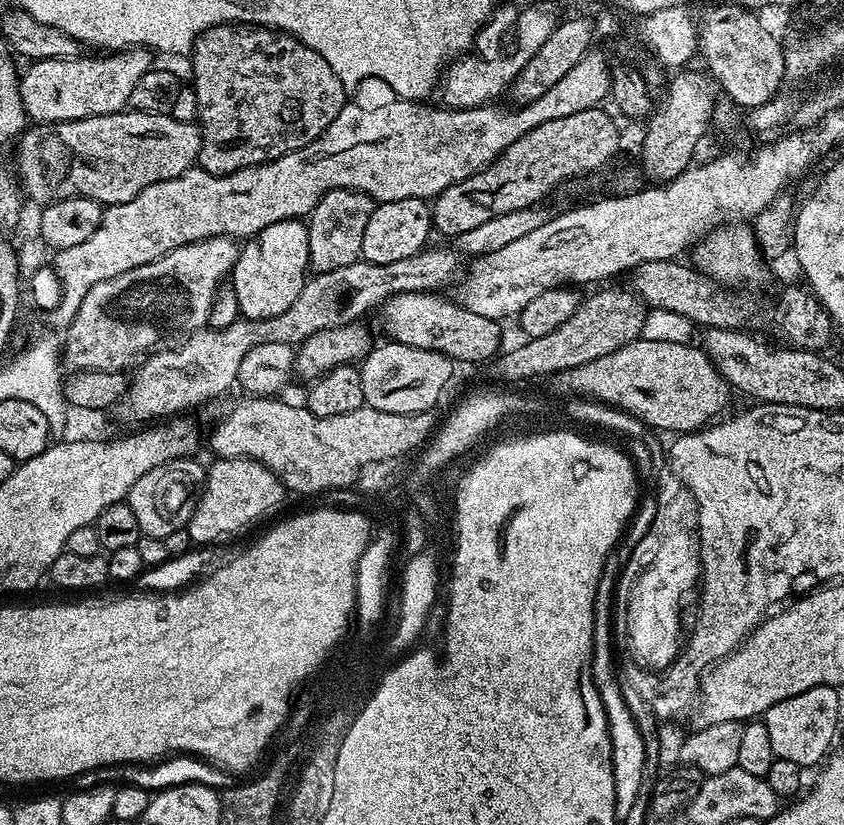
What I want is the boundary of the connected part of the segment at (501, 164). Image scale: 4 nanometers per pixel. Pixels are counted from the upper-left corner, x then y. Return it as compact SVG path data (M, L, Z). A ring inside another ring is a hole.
M603 107L587 108L578 114L569 114L567 118L544 122L542 126L530 130L530 134L518 138L518 142L514 142L514 146L500 155L489 168L483 168L478 174L450 185L445 192L435 197L432 204L435 231L455 238L460 236L460 228L474 230L474 226L482 226L482 222L490 222L490 218L498 218L498 214L510 214L510 210L539 205L559 184L564 184L575 176L584 176L587 172L596 172L603 164L610 163L620 152L620 128L616 125L617 117L611 111L604 111Z

